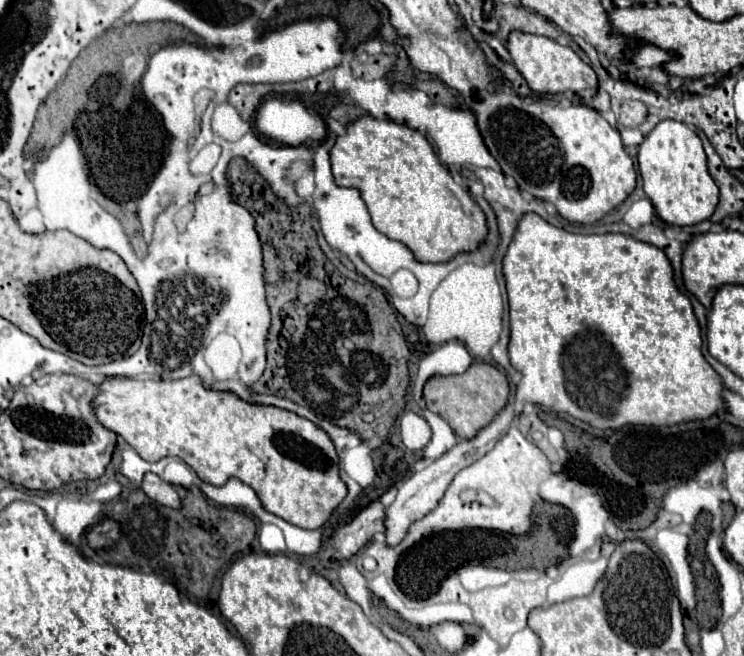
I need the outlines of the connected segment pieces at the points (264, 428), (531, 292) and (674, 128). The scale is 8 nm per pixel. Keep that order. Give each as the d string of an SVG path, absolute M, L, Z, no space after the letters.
M190 375L186 379L157 378L107 378L100 385L100 393L92 401L98 421L124 437L138 455L146 461L160 461L162 457L180 457L186 465L190 465L196 475L216 487L228 483L228 479L236 477L242 483L250 485L262 507L292 525L302 529L320 529L334 509L348 495L348 487L338 471L338 453L328 437L328 433L316 423L300 417L298 413L278 409L274 405L248 403L240 399L232 391L214 391L202 385L198 375Z
M524 215L516 235L508 247L504 257L504 277L506 291L510 301L510 363L516 371L522 373L518 383L516 401L518 403L534 403L548 407L556 413L568 413L574 419L580 419L596 429L620 429L624 425L648 425L648 427L668 427L688 421L706 421L716 413L726 411L724 403L724 383L720 375L712 369L712 365L702 355L702 333L698 319L694 315L690 299L678 289L674 281L674 269L666 253L654 245L636 241L628 235L620 233L604 233L604 235L580 235L568 233L544 221L538 215Z
M660 121L638 147L638 167L644 181L644 191L654 203L658 217L664 223L686 227L712 217L718 205L718 187L708 171L708 157L698 131L682 121Z

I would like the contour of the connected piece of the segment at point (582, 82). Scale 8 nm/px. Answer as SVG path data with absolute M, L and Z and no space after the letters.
M512 31L506 43L506 49L510 51L516 69L528 81L528 87L536 93L562 93L568 89L574 93L580 93L588 87L598 87L598 77L594 69L588 63L584 63L570 47L560 45L554 39Z

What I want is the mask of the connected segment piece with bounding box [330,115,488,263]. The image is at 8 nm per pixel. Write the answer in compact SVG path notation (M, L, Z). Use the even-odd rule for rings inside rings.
M366 115L354 121L346 135L338 137L334 149L330 151L330 159L336 183L360 189L374 227L386 237L404 243L420 263L446 263L458 253L480 249L486 241L488 219L484 211L470 197L468 189L454 181L450 171L440 163L432 145L418 131L394 121L380 121Z

